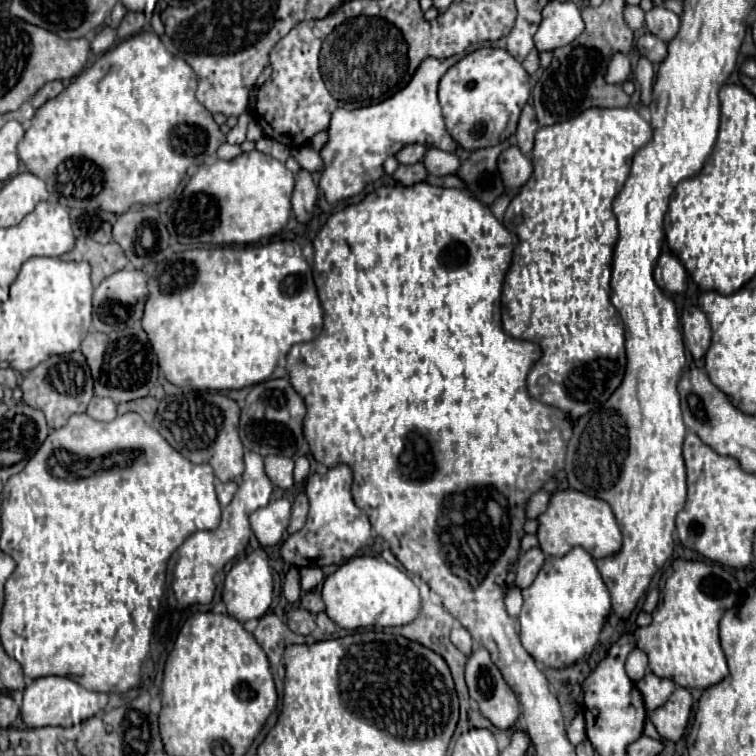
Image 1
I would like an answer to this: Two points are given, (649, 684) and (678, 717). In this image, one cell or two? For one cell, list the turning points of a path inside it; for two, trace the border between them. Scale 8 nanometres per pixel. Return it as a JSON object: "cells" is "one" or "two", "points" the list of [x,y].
{"cells":"two","points":[[648,717],[655,710],[658,710],[658,707],[666,703],[670,695],[676,690],[676,686]]}

